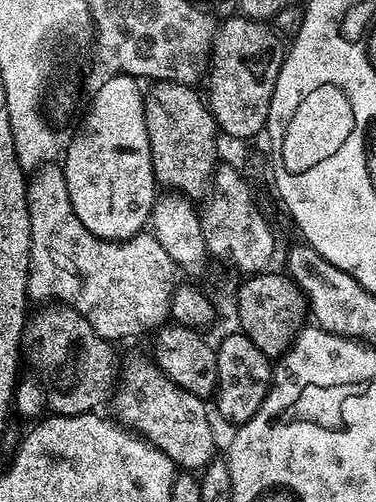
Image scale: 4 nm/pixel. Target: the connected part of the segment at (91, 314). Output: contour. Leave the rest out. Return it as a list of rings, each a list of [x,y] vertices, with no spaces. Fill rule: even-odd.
[[[54,163],[43,165],[29,178],[26,187],[26,202],[28,203],[28,223],[30,224],[30,270],[28,271],[26,292],[33,300],[35,297],[38,303],[67,305],[80,315],[84,315],[84,319],[88,319],[88,323],[92,323],[92,331],[96,331],[96,335],[100,335],[105,341],[111,343],[126,341],[129,337],[140,336],[141,333],[151,334],[154,330],[167,324],[170,317],[170,300],[176,288],[176,280],[174,281],[176,266],[174,260],[168,255],[168,251],[164,251],[164,247],[160,247],[160,243],[154,238],[153,232],[143,231],[132,238],[128,238],[127,241],[105,241],[86,230],[84,224],[80,223],[80,219],[76,217],[76,213],[73,211],[68,187],[65,186],[65,176],[62,174],[61,168]]]

